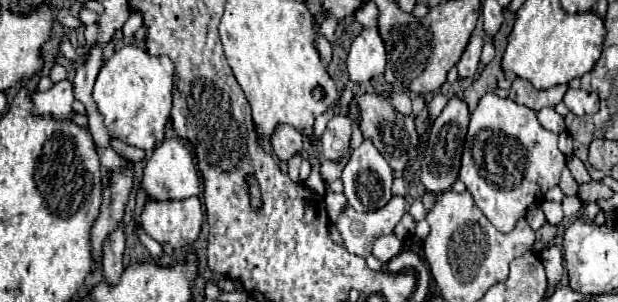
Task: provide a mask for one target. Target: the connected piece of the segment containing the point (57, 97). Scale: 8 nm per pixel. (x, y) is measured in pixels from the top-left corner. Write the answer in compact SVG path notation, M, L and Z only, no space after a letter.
M63 80L57 82L51 90L33 94L33 114L53 114L57 120L71 120L71 104L73 104L73 82Z

